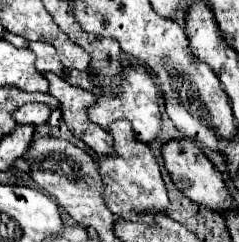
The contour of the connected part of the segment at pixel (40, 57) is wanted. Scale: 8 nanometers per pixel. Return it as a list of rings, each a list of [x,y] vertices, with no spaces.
[[[29,43],[27,45],[35,53],[35,67],[37,71],[51,71],[55,75],[63,75],[63,65],[55,53],[55,47],[49,43]]]

